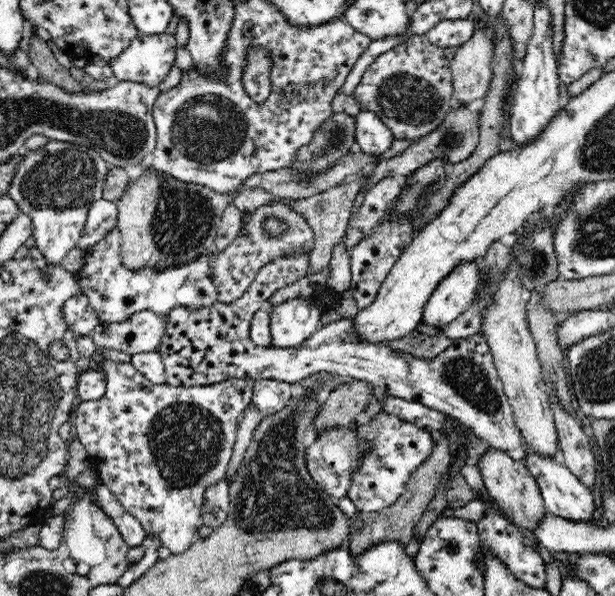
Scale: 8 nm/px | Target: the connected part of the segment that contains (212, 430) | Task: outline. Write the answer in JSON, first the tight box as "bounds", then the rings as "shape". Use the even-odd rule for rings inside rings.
{"bounds":[71,358,255,554],"shape":[[[97,358],[94,367],[106,373],[106,392],[104,392],[104,396],[100,400],[93,400],[92,402],[81,401],[78,407],[72,410],[71,417],[76,438],[85,446],[89,455],[89,465],[97,472],[100,482],[104,483],[115,494],[118,502],[140,521],[147,533],[150,532],[157,536],[162,541],[163,546],[170,549],[172,554],[186,552],[194,540],[198,538],[198,529],[202,525],[201,508],[206,490],[226,476],[226,467],[236,442],[237,426],[242,412],[251,405],[255,380],[230,377],[228,380],[218,381],[216,384],[197,387],[170,386],[166,383],[156,384],[148,380],[136,369],[132,362],[122,363],[111,361],[110,359]]]}

